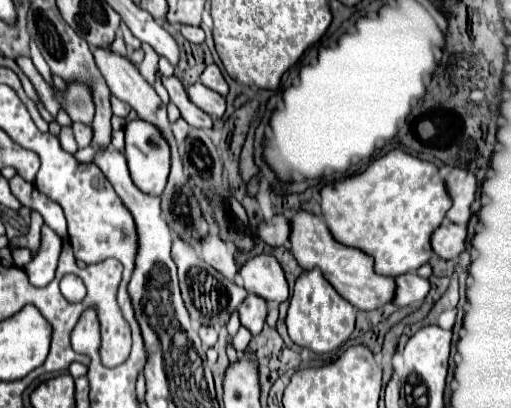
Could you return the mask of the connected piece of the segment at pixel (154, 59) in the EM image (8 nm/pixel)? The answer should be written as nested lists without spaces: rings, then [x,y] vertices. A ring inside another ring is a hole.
[[[143,43],[142,48],[144,48],[144,59],[142,64],[140,64],[140,74],[148,80],[148,82],[154,82],[154,72],[158,70],[158,54],[153,50],[151,46]]]

